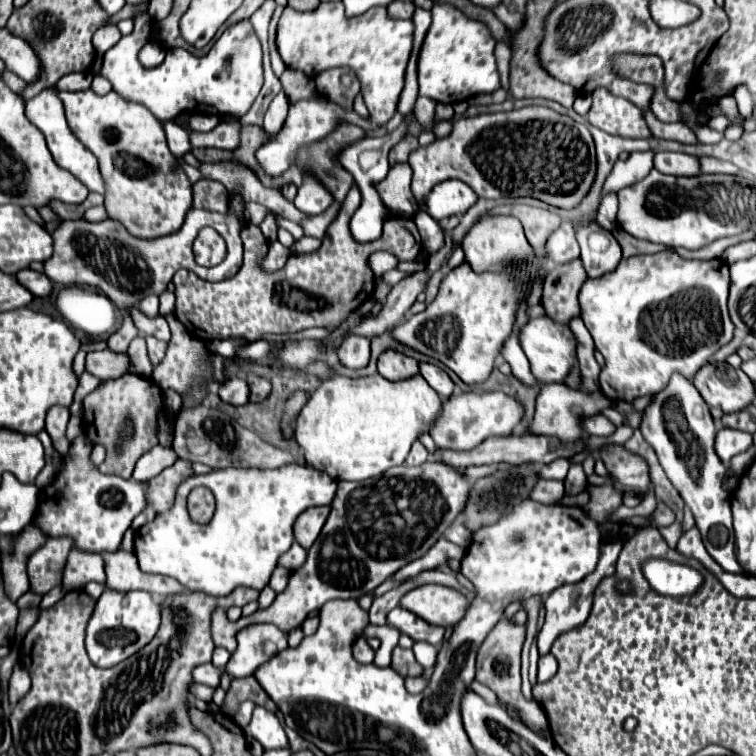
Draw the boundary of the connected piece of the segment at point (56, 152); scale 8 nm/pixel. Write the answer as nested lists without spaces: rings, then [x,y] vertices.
[[[46,88],[42,90],[38,96],[34,96],[32,100],[26,102],[26,118],[46,136],[46,142],[48,142],[48,148],[56,160],[56,164],[64,170],[68,170],[70,174],[74,174],[88,190],[92,192],[98,192],[98,194],[104,194],[104,180],[100,176],[100,170],[98,170],[98,162],[94,158],[94,154],[82,146],[82,142],[78,142],[78,138],[70,132],[68,128],[68,122],[66,122],[66,116],[64,116],[64,106],[60,102],[60,98],[56,96],[56,88]]]

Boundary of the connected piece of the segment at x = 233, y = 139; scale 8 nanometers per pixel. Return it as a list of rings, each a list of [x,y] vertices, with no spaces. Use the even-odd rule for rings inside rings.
[[[222,116],[222,122],[214,130],[210,130],[202,136],[200,134],[188,134],[192,148],[198,148],[198,146],[214,146],[214,148],[224,148],[224,150],[236,148],[240,124],[234,120],[238,120],[238,118]]]

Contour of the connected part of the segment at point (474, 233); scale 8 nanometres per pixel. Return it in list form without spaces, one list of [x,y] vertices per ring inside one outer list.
[[[484,214],[480,216],[472,228],[466,232],[466,236],[462,238],[462,248],[466,252],[466,260],[468,264],[476,270],[476,272],[484,272],[484,270],[500,270],[502,264],[506,262],[526,262],[526,258],[530,258],[532,246],[528,244],[522,224],[514,218],[514,216],[490,216]]]

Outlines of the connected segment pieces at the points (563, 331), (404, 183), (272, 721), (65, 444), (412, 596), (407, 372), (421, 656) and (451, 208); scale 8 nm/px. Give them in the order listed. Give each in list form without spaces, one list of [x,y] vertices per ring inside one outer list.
[[[546,316],[530,318],[530,322],[526,322],[520,328],[518,342],[520,342],[524,354],[528,356],[534,378],[538,378],[542,382],[564,382],[564,378],[570,374],[574,360],[576,360],[576,340],[568,326],[554,324]]]
[[[400,162],[398,166],[392,166],[388,170],[388,176],[378,184],[378,194],[382,202],[406,216],[416,214],[416,202],[410,192],[410,180],[412,180],[412,170],[408,162]]]
[[[256,706],[250,720],[250,736],[268,748],[290,748],[286,732],[278,718],[262,706]]]
[[[52,406],[48,410],[48,414],[46,414],[46,432],[50,434],[50,438],[54,442],[54,448],[62,456],[66,456],[68,450],[70,450],[70,442],[64,436],[68,418],[70,418],[70,410],[68,408],[62,408],[62,406]]]
[[[424,584],[404,594],[400,606],[424,618],[430,624],[448,628],[448,626],[458,624],[458,620],[464,616],[468,602],[464,594],[460,594],[454,588],[442,588],[438,584]]]
[[[384,350],[378,358],[378,374],[386,380],[402,380],[418,374],[418,362],[396,350]]]
[[[414,642],[412,652],[414,652],[416,660],[418,660],[424,668],[432,668],[432,666],[434,666],[434,662],[436,662],[438,648],[436,648],[436,646],[432,646],[432,644],[426,644],[426,642]]]
[[[446,180],[434,186],[422,210],[440,222],[442,218],[462,216],[476,200],[478,196],[470,186],[460,180]]]

